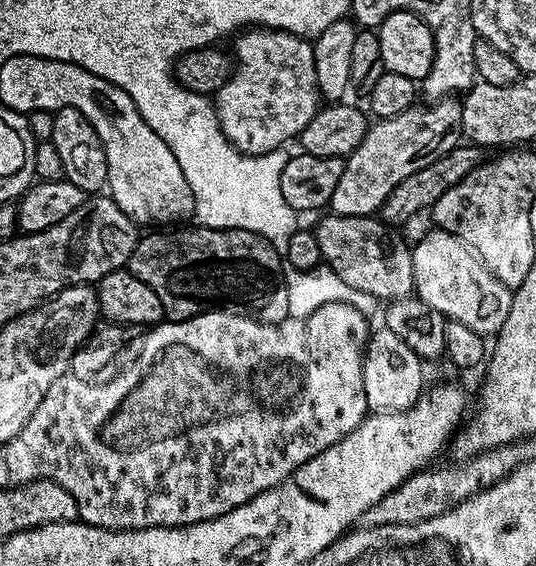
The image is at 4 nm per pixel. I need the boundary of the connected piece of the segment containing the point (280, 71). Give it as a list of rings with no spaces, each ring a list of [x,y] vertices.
[[[256,26],[242,31],[233,42],[235,67],[228,82],[215,93],[217,117],[223,134],[240,152],[262,156],[288,145],[288,140],[296,141],[303,126],[317,113],[319,93],[313,45],[290,32]]]

